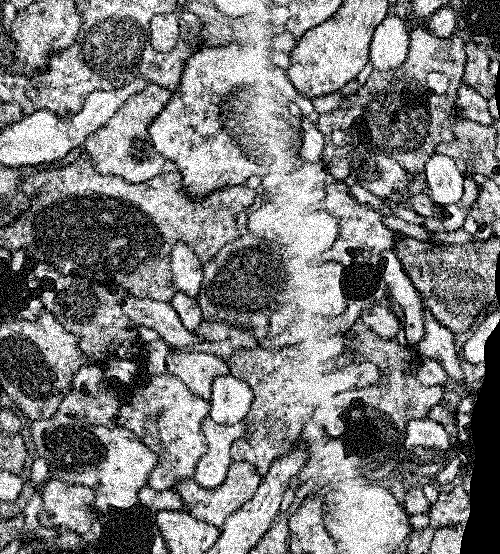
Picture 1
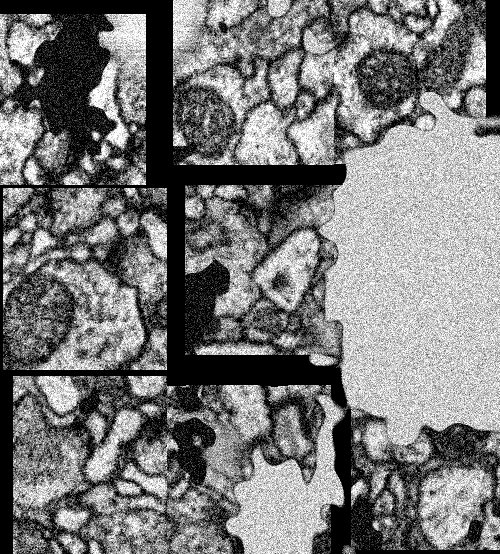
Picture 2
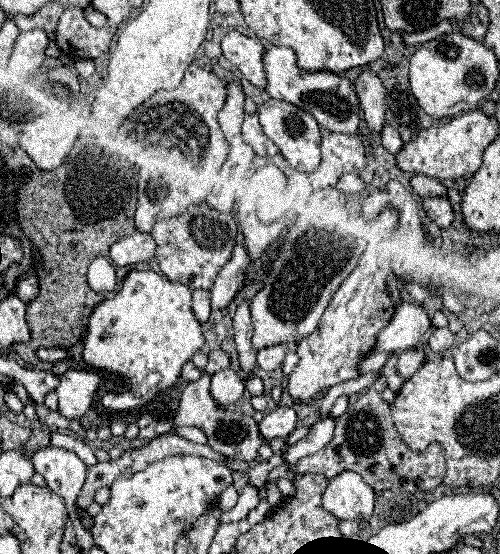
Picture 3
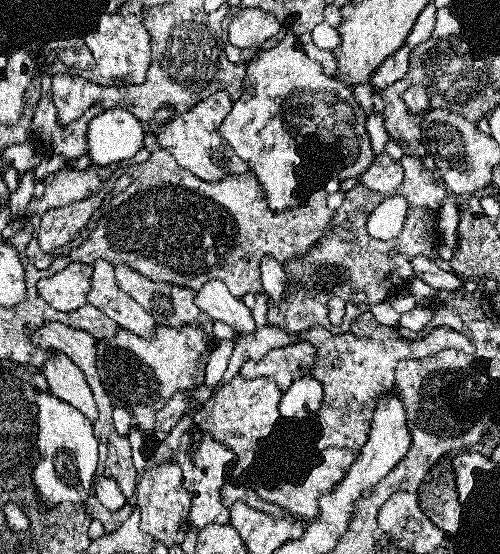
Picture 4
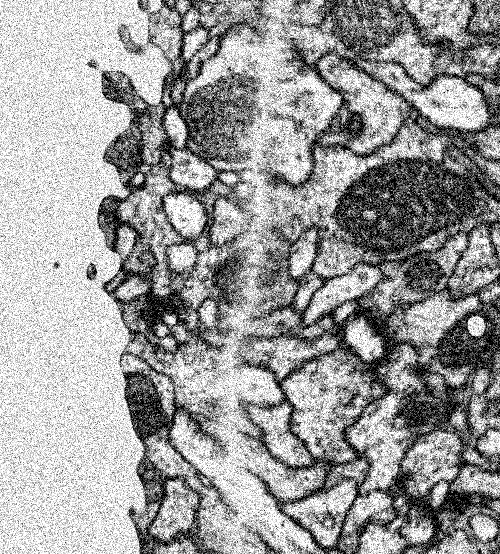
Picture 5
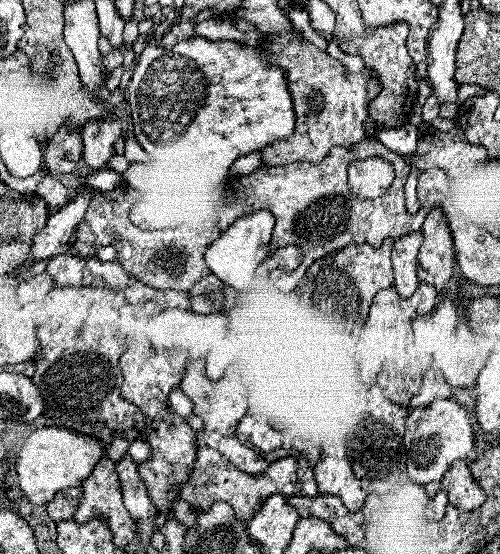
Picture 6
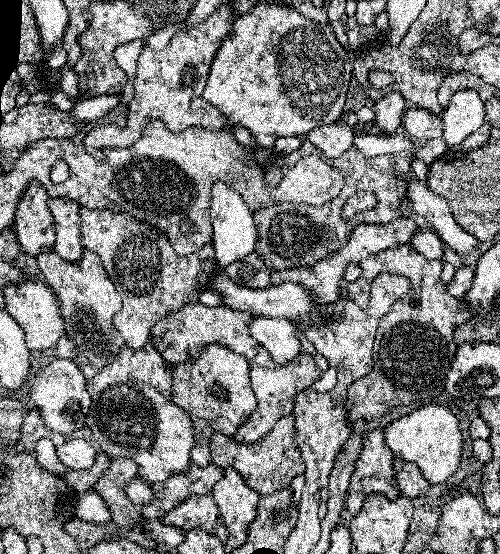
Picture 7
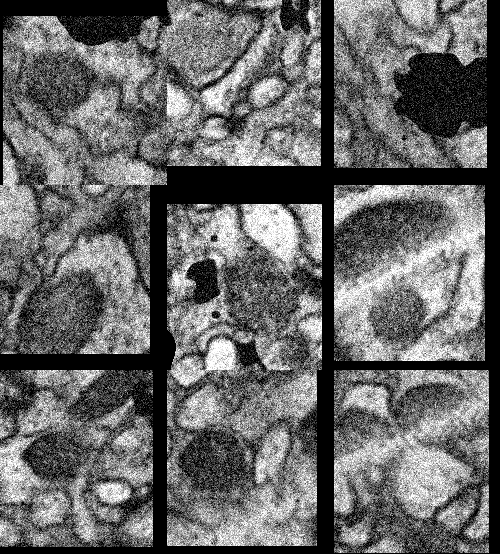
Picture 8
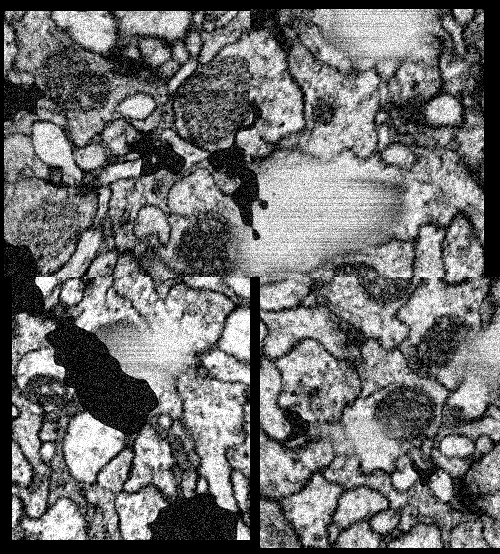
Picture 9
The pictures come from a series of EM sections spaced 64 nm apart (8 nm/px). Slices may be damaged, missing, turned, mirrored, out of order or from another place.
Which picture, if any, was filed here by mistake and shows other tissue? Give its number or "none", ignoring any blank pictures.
3

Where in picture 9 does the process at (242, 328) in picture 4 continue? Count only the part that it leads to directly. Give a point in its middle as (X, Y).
(274, 298)

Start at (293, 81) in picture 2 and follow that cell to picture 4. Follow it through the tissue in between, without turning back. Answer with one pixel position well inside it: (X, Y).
(111, 302)

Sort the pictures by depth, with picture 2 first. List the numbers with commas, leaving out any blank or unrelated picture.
2, 6, 7, 9, 8, 1, 5, 4

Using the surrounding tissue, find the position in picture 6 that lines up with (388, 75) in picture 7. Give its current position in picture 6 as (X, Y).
(92, 103)

